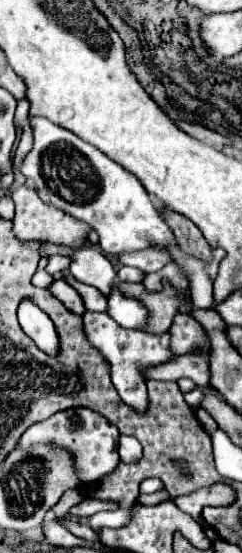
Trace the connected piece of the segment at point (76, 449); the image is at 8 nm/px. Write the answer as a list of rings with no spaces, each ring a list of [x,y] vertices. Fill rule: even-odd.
[[[75,407],[75,409],[65,409],[59,411],[55,415],[51,415],[49,419],[31,425],[19,439],[21,447],[27,445],[37,445],[37,443],[45,443],[45,445],[61,445],[67,447],[71,453],[71,463],[75,469],[75,477],[83,484],[92,484],[101,479],[101,477],[115,470],[120,462],[117,451],[119,445],[119,429],[115,429],[113,423],[109,423],[105,417],[101,417],[99,413],[85,409],[85,407]],[[91,469],[93,479],[91,479]]]

